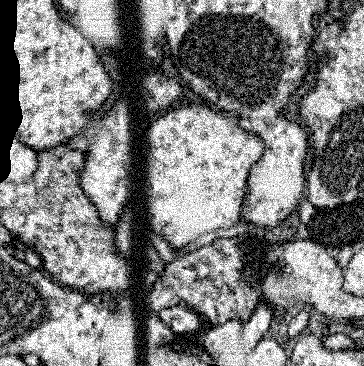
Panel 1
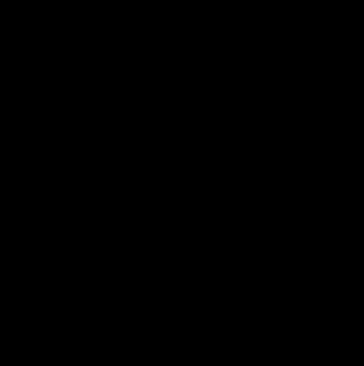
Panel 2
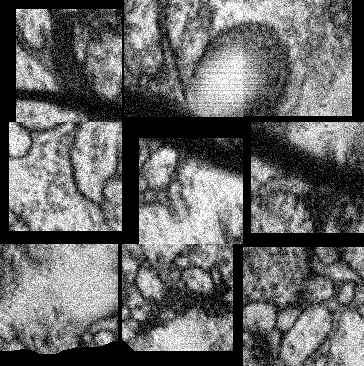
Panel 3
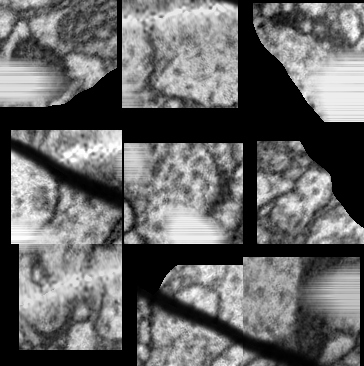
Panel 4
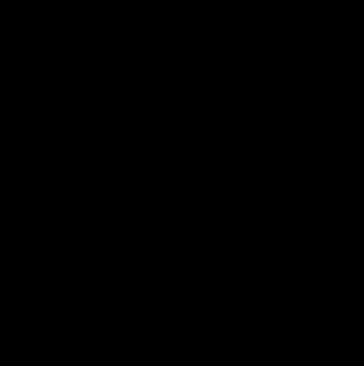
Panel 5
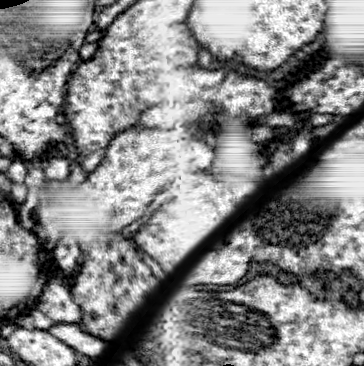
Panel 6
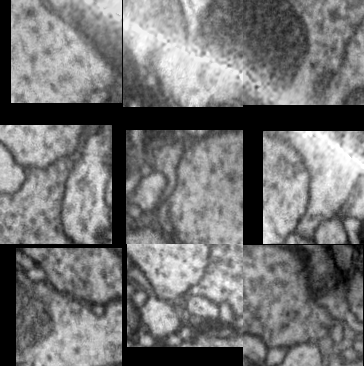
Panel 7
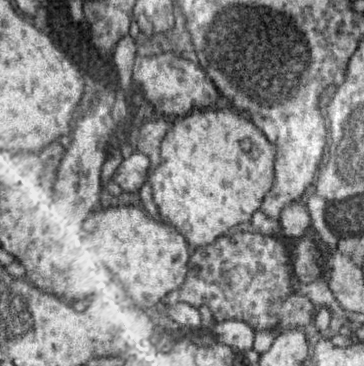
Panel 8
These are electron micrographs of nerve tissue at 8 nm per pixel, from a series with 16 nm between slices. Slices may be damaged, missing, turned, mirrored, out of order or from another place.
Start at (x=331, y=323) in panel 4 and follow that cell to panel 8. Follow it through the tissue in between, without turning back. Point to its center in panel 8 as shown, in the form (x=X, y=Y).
(x=111, y=18)

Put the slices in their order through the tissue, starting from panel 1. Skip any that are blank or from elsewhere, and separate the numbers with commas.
1, 6, 3, 8, 4, 7

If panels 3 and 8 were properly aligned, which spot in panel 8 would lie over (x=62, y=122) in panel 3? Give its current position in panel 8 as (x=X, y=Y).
(x=48, y=144)

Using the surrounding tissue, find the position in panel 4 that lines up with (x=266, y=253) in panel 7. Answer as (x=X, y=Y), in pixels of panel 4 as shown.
(x=203, y=159)

